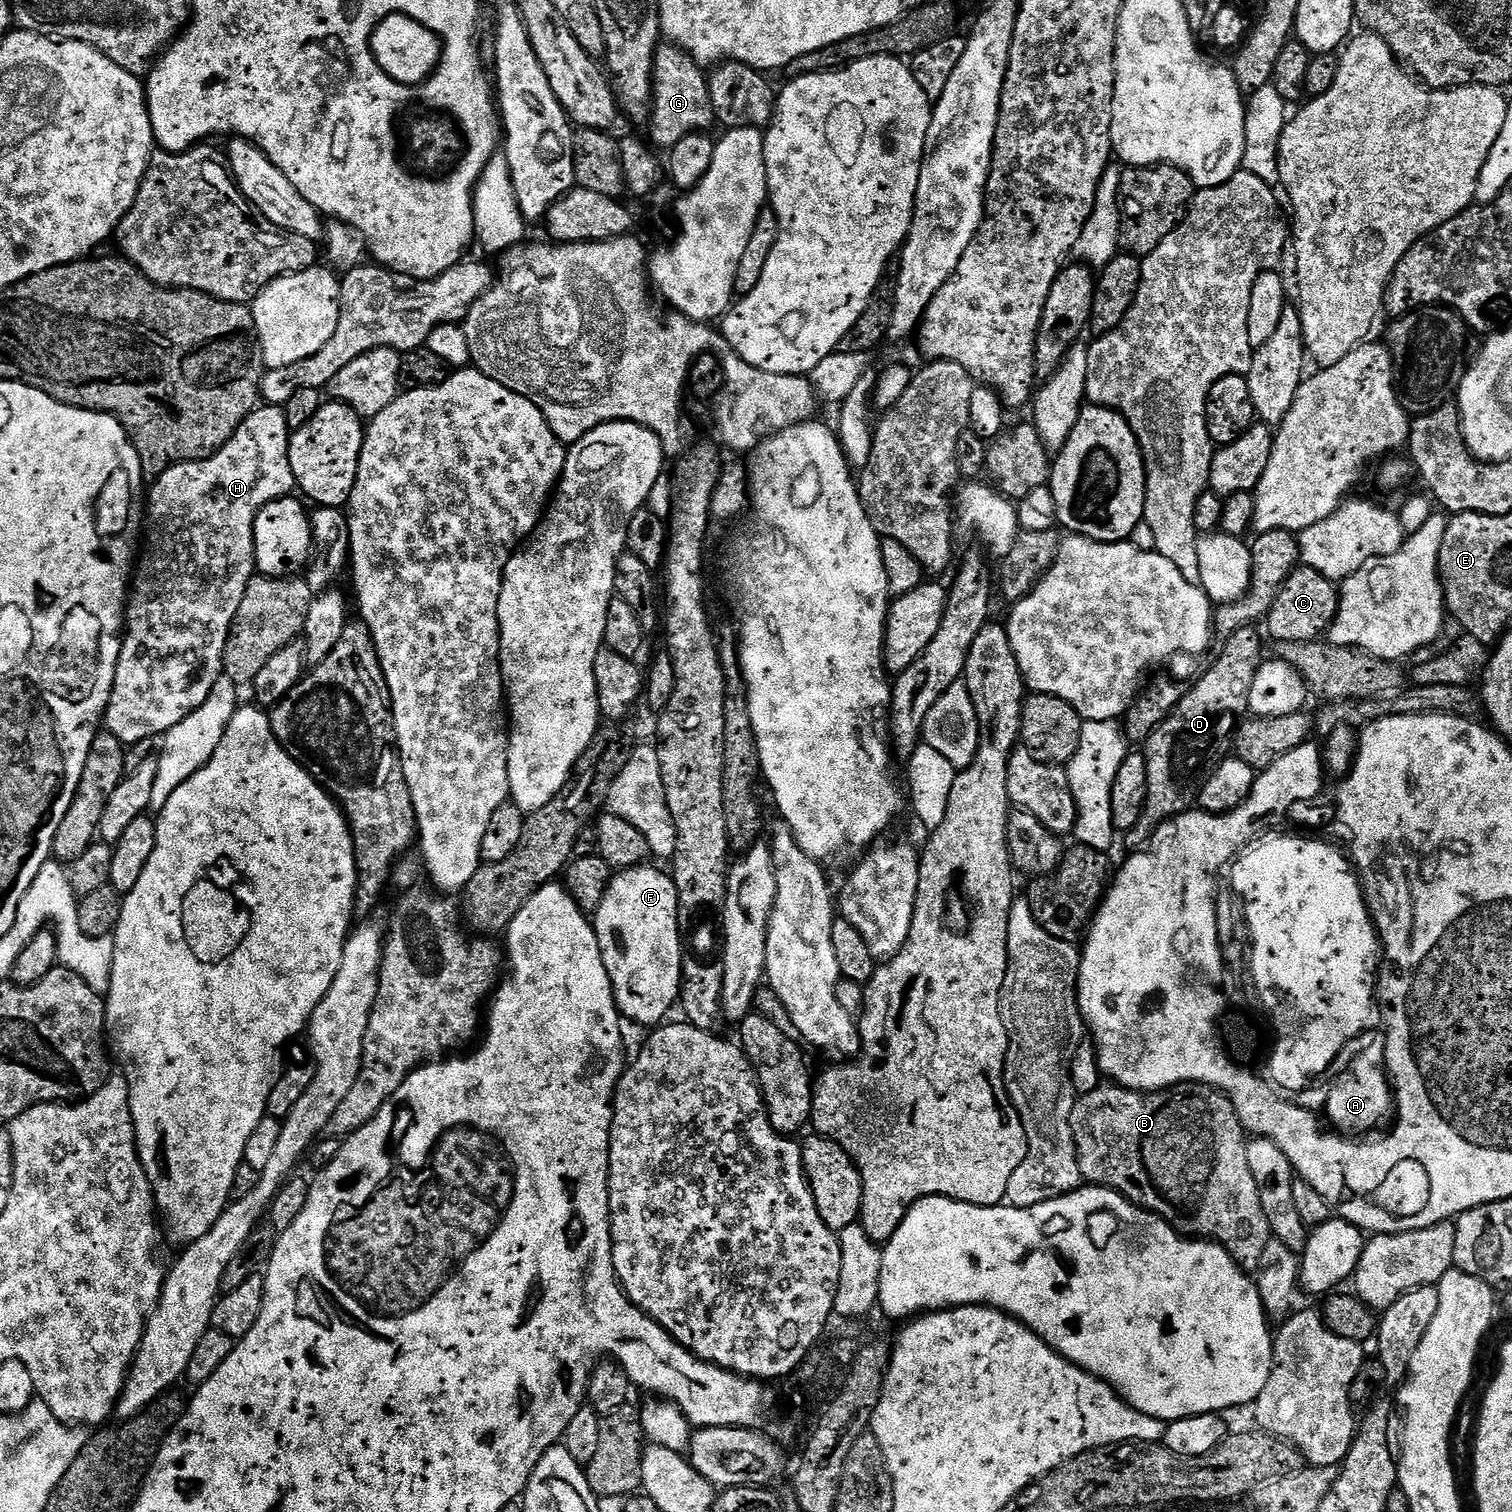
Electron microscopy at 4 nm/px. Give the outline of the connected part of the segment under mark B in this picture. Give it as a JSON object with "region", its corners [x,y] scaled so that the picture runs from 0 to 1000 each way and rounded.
{"region":[[[728,716],[724,721],[712,724],[712,730],[708,737],[708,745],[714,777],[720,784],[741,788],[748,796],[751,796],[759,802],[769,805],[773,811],[777,812],[784,819],[800,820],[803,823],[808,823],[813,829],[813,832],[816,832],[817,837],[826,843],[830,842],[831,838],[835,835],[837,821],[840,821],[843,818],[841,812],[837,808],[837,803],[835,800],[835,792],[832,792],[832,784],[829,782],[829,776],[827,776],[827,771],[824,767],[824,749],[812,725],[809,725],[800,717],[778,717],[763,722],[752,722],[750,720],[745,720],[737,716]]]}

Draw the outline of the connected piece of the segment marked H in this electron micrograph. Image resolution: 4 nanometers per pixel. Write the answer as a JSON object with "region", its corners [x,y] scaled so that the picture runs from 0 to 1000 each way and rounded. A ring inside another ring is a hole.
{"region":[[[171,269],[162,276],[160,282],[157,282],[157,284],[153,288],[152,292],[149,292],[149,295],[147,295],[147,298],[144,298],[136,304],[126,304],[122,307],[112,308],[112,311],[103,315],[97,323],[97,356],[95,358],[94,364],[92,366],[91,372],[89,374],[89,380],[86,384],[86,391],[83,397],[83,415],[81,419],[75,454],[68,476],[71,483],[75,485],[83,493],[87,493],[99,488],[108,487],[109,484],[118,480],[118,478],[120,478],[120,475],[123,475],[128,470],[131,470],[131,467],[134,467],[134,464],[136,464],[139,456],[142,456],[142,451],[144,451],[144,448],[148,444],[148,431],[151,420],[155,409],[157,406],[157,401],[160,401],[160,393],[163,393],[163,388],[167,384],[167,380],[170,378],[168,345],[177,333],[187,330],[196,323],[196,317],[192,311],[192,303],[190,302],[192,282],[190,283],[190,275],[188,272],[190,272],[185,269]]]}

